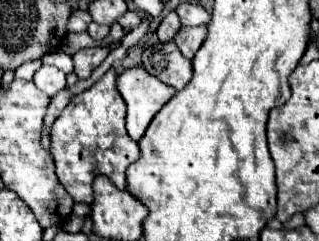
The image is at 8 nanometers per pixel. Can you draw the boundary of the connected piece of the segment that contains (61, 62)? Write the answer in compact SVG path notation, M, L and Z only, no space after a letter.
M53 52L53 54L47 54L45 58L43 58L43 62L45 64L53 64L53 66L57 66L59 70L63 70L63 72L73 72L73 60L71 60L71 56L69 54L65 54L65 52Z

